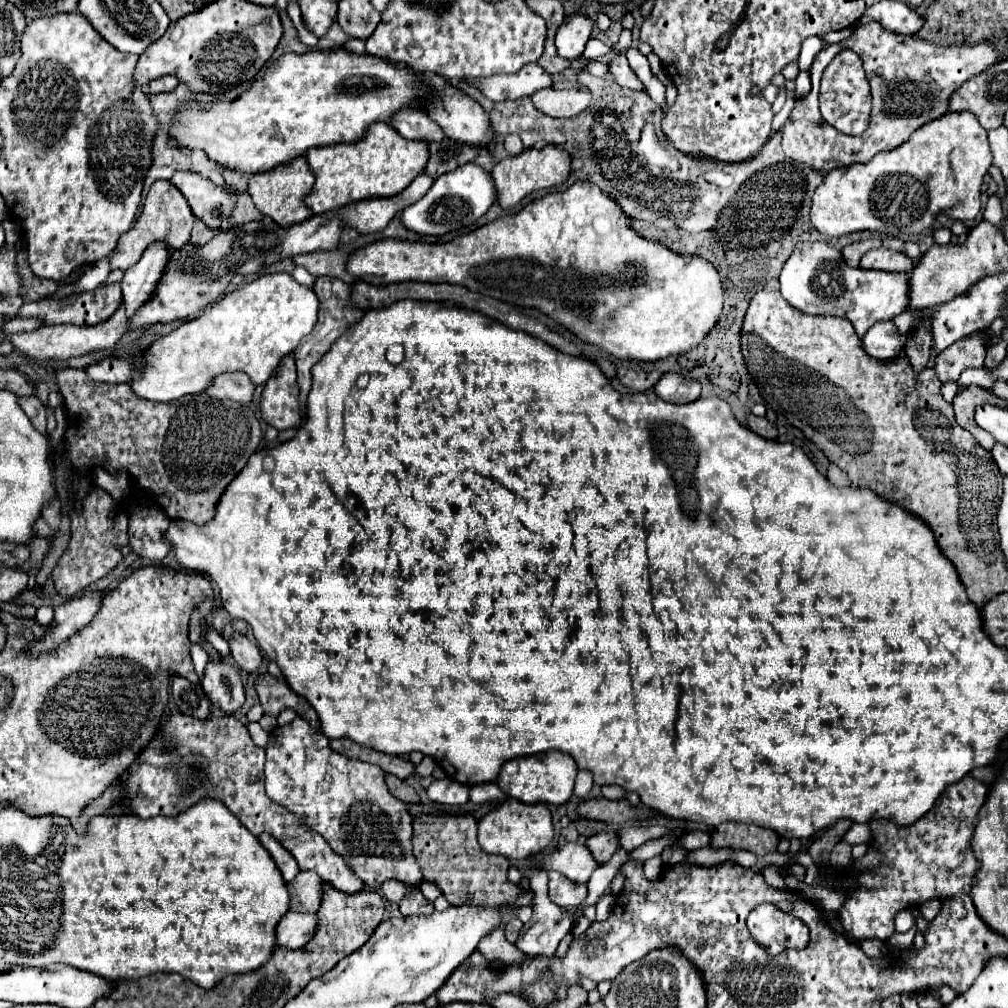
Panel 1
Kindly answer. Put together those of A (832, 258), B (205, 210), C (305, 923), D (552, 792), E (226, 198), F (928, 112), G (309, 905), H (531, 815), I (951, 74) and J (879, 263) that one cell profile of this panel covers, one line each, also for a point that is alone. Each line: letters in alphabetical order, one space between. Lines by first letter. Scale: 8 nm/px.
A
B E
C
D
F I
G
H
J

